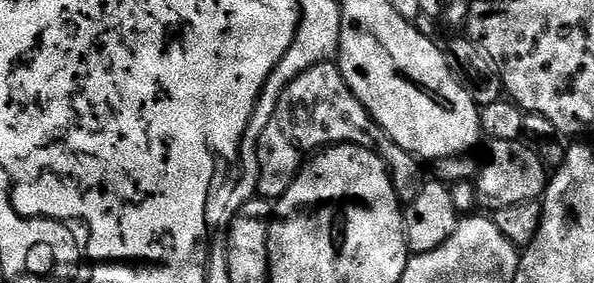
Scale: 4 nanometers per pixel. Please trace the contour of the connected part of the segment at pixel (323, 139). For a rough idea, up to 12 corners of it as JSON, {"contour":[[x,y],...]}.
{"contour":[[332,60],[279,95],[257,140],[256,196],[291,187],[293,161],[350,140],[385,160],[397,197],[427,180],[355,99]]}

